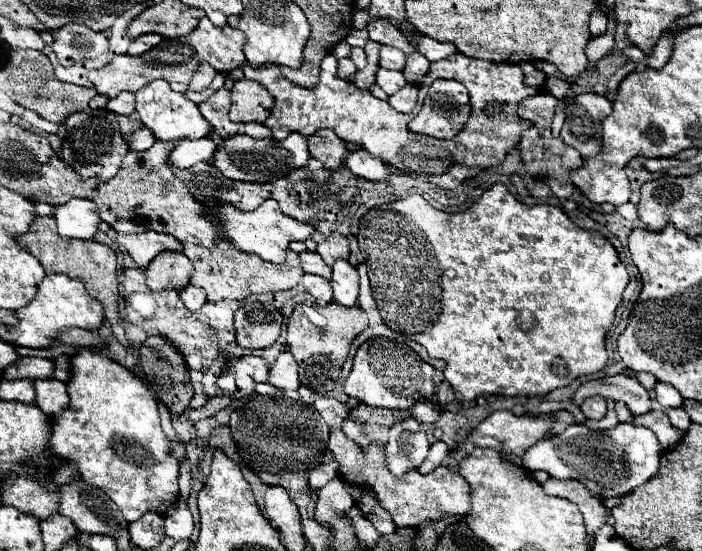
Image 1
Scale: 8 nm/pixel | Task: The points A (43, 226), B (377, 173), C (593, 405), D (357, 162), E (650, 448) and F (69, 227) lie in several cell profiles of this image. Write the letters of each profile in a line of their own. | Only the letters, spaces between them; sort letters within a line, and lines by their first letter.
A
B D
C
E
F

